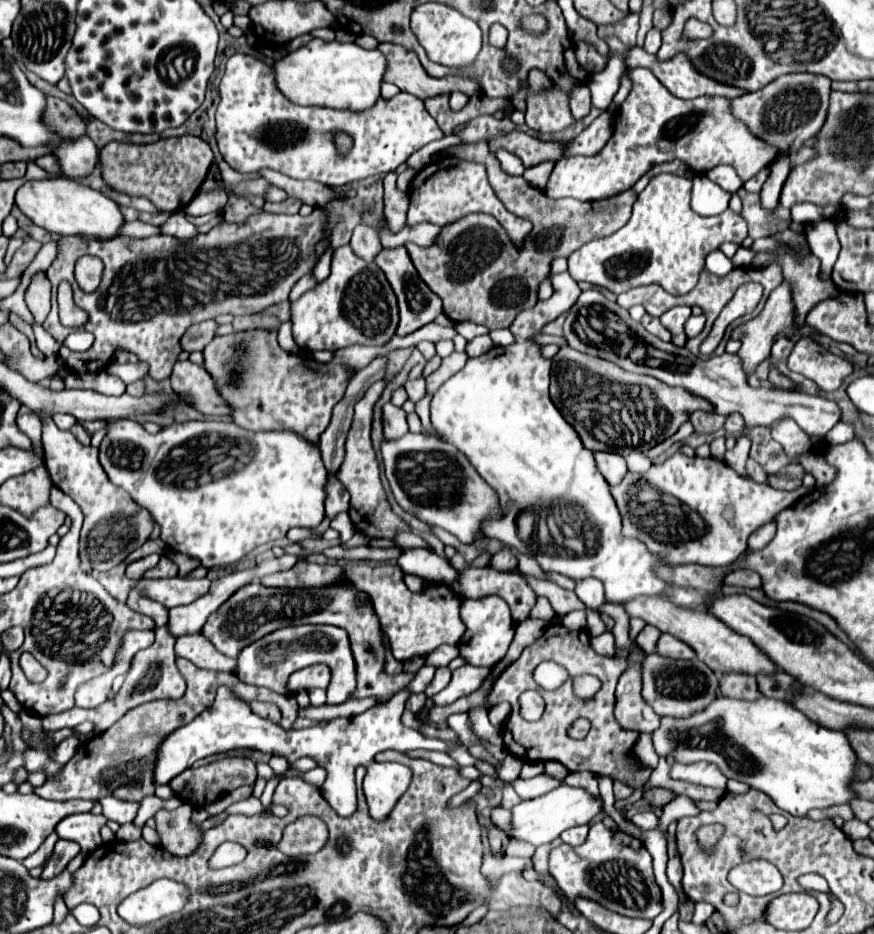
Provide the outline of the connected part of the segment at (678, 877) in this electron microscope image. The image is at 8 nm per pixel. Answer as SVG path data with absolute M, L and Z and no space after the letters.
M667 834L667 840L669 840L669 843L667 844L667 877L671 880L671 884L677 888L680 903L684 903L687 895L682 889L683 867L681 858L679 858L679 852L677 852L676 837L673 837L673 840L671 841L671 836Z

